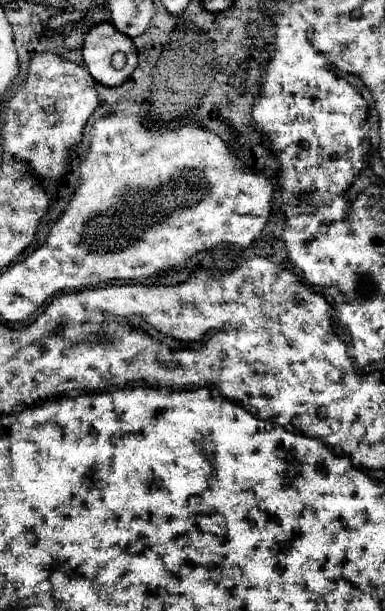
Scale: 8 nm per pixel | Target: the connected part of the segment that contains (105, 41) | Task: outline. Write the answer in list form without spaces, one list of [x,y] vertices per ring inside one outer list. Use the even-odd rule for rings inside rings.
[[[100,22],[88,30],[84,38],[82,54],[84,54],[88,72],[94,76],[94,80],[98,80],[104,86],[124,84],[132,76],[138,64],[138,58],[136,58],[138,50],[132,38],[120,34],[110,22]],[[114,52],[126,54],[126,66],[122,70],[116,70],[110,64]]]

